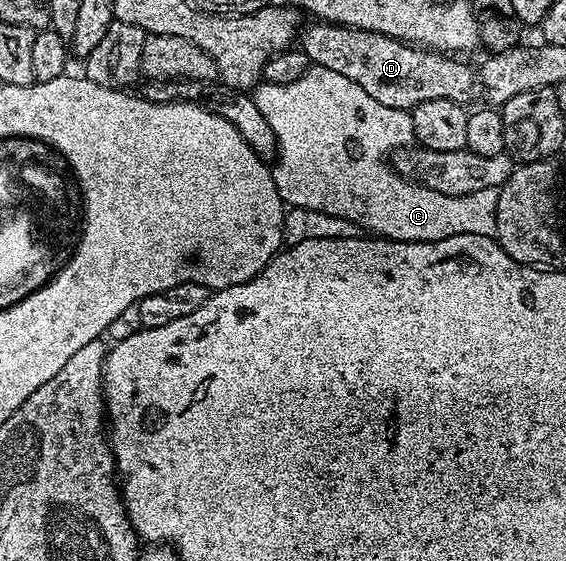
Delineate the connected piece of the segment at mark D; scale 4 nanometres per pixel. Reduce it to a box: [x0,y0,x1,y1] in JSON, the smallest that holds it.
[300,21,480,111]

